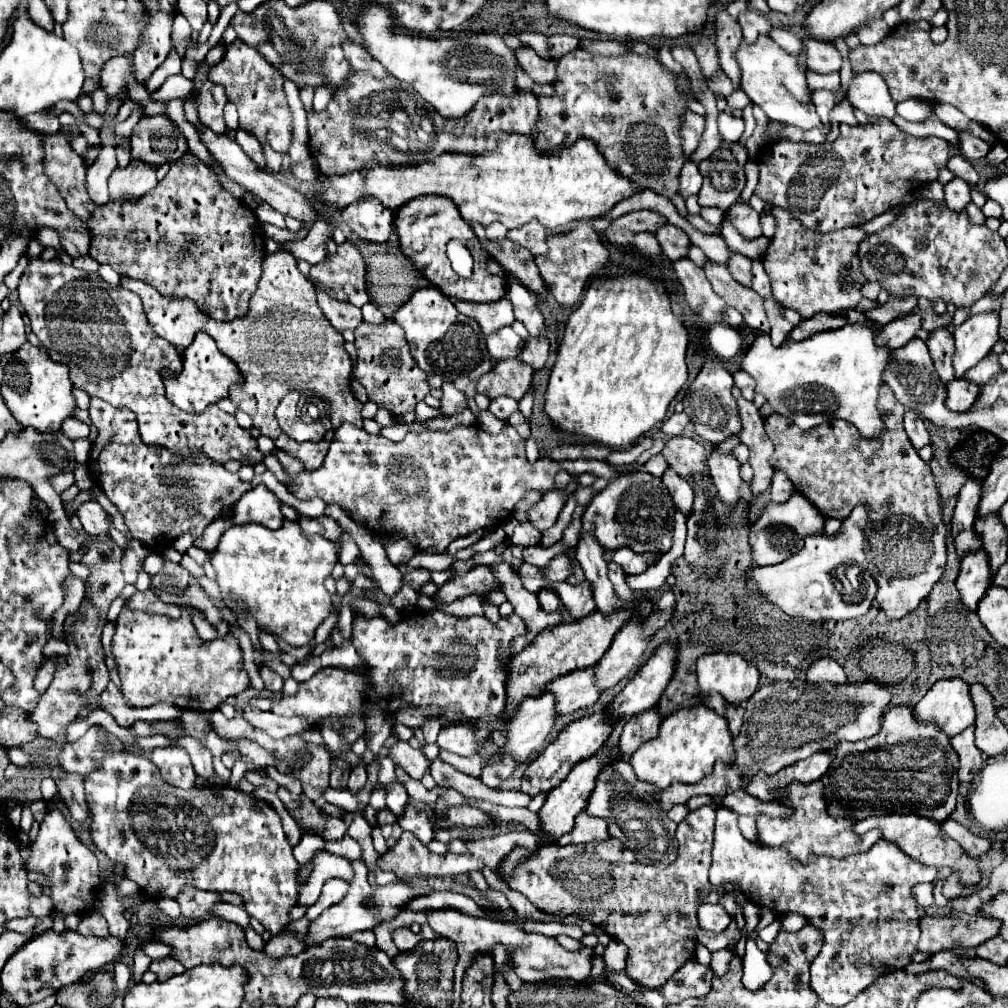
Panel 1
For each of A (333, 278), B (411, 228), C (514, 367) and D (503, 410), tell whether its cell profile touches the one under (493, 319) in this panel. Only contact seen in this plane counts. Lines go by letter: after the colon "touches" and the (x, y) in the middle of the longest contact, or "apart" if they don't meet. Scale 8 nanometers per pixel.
A: apart
B: touches (478, 301)
C: apart
D: apart

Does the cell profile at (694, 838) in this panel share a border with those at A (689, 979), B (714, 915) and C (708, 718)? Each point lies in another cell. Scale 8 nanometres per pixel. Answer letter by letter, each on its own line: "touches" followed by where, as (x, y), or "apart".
A: touches (675, 971)
B: touches (697, 916)
C: apart

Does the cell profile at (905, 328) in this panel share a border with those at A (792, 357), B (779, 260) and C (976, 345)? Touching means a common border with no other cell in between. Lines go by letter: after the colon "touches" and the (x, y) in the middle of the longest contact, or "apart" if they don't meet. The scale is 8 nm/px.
A: touches (884, 344)
B: apart
C: apart

